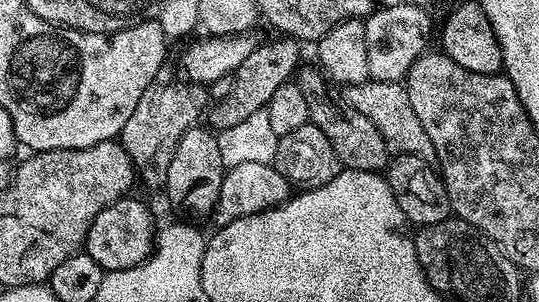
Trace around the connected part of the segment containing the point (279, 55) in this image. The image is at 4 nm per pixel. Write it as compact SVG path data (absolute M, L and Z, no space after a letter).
M278 37L275 43L263 42L252 53L248 53L248 58L234 72L234 84L232 93L228 97L217 100L214 112L211 110L209 126L214 129L240 125L240 121L252 117L252 113L266 110L266 106L272 101L272 96L280 85L291 82L299 70L298 63L299 44L289 37Z

